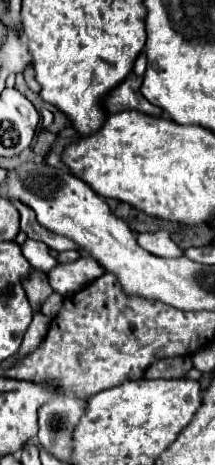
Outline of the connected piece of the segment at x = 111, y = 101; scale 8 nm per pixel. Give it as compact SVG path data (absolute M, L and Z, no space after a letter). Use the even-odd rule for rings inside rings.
M130 73L108 97L106 97L106 111L112 115L116 111L126 111L126 109L134 109L146 115L162 115L162 109L148 103L146 97L142 97L140 93L140 85L142 85L142 77Z

